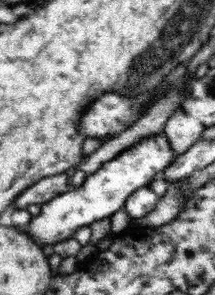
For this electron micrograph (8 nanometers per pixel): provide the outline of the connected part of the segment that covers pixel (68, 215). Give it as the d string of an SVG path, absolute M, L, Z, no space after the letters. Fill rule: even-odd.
M163 132L140 139L133 147L121 150L115 159L104 163L98 171L87 175L82 185L69 188L67 192L41 204L39 213L31 217L27 234L43 249L44 245L55 245L71 238L83 225L90 226L99 219L111 218L124 207L131 193L149 187L153 179L163 175L176 156Z

